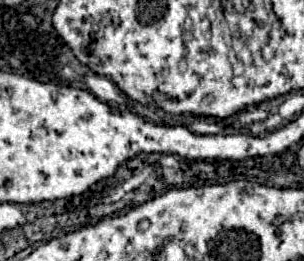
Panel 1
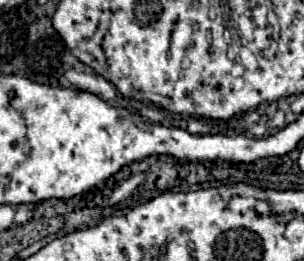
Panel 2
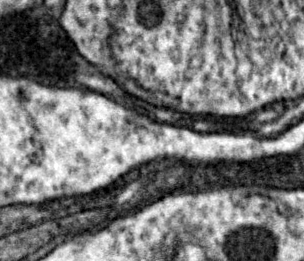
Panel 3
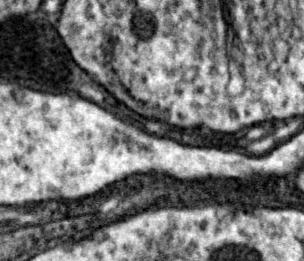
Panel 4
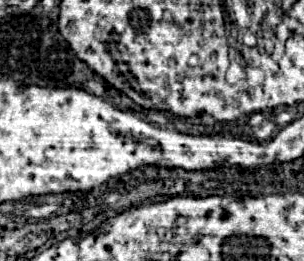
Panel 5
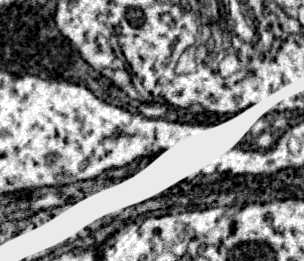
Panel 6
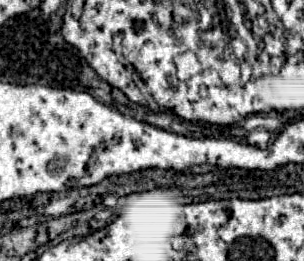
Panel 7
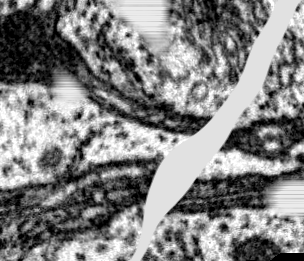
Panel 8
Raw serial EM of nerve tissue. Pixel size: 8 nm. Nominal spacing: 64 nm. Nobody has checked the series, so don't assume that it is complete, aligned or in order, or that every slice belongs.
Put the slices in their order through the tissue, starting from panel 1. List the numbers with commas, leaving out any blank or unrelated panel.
1, 2, 3, 4, 5, 6, 7, 8

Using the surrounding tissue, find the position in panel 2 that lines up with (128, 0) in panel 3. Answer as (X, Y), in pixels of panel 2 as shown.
(122, 0)

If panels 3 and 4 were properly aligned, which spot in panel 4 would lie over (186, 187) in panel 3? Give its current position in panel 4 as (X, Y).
(172, 199)

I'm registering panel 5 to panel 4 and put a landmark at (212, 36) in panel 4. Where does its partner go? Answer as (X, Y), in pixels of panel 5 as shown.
(210, 23)

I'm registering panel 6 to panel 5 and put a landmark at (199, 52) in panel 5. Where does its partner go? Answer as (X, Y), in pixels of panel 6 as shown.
(196, 47)

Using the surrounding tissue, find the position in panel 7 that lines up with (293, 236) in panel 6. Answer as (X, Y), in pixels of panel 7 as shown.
(290, 230)

